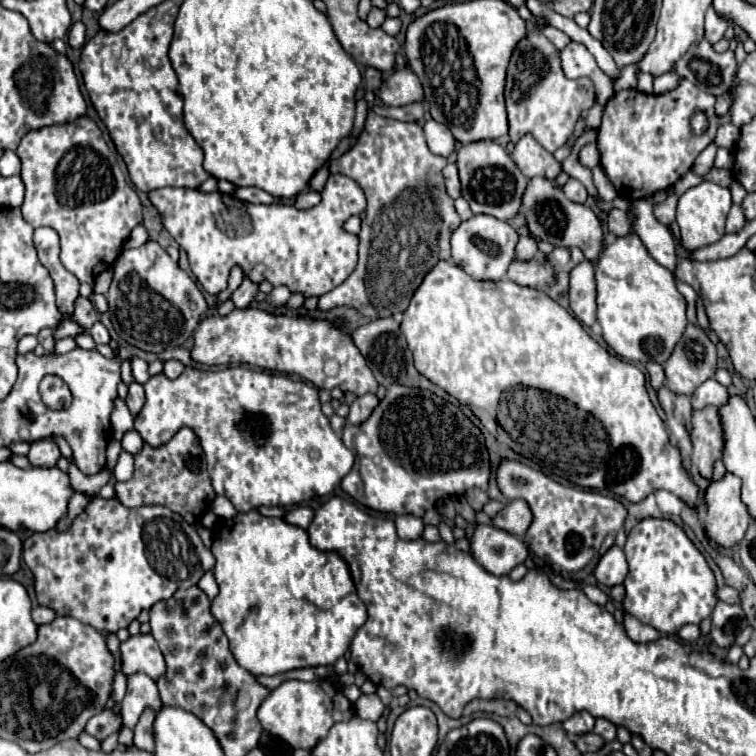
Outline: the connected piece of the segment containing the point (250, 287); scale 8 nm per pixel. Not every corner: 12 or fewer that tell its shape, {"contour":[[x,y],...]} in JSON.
{"contour":[[249,279],[233,291],[231,301],[237,309],[251,305],[257,285]]}

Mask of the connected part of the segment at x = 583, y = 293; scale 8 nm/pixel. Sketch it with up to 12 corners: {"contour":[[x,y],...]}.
{"contour":[[595,263],[571,271],[569,301],[579,323],[595,323]]}

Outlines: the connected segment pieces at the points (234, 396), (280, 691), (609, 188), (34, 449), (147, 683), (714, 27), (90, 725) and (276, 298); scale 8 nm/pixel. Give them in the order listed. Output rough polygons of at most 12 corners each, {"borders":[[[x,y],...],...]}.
{"borders":[[[251,367],[163,373],[135,431],[199,437],[239,513],[329,495],[355,455],[317,389]],[[327,679],[283,681],[261,727],[311,749],[353,705]],[[593,167],[595,183],[603,201],[617,197],[601,167]],[[53,439],[31,443],[33,467],[55,467],[61,451]],[[145,673],[127,677],[123,725],[133,729],[145,707],[161,709],[157,685]],[[713,7],[705,13],[705,39],[723,39],[727,21]],[[113,697],[99,715],[87,721],[85,731],[99,741],[121,729],[113,713]],[[275,287],[269,295],[271,307],[283,307],[289,289]]]}

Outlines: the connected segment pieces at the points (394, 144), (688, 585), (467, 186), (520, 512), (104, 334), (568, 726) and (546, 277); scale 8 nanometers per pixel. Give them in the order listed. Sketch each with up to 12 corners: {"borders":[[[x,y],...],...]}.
{"borders":[[[367,113],[329,163],[367,197],[359,263],[319,297],[407,309],[461,223],[419,123]],[[673,521],[627,537],[625,613],[673,635],[717,603],[715,575]],[[495,141],[461,145],[473,213],[513,219],[527,177]],[[523,499],[509,501],[493,525],[523,537],[533,521]],[[101,321],[89,329],[95,343],[109,343],[109,331]],[[585,711],[563,721],[569,735],[585,735],[593,731],[595,719]],[[545,255],[513,261],[507,279],[525,287],[555,283]]]}

